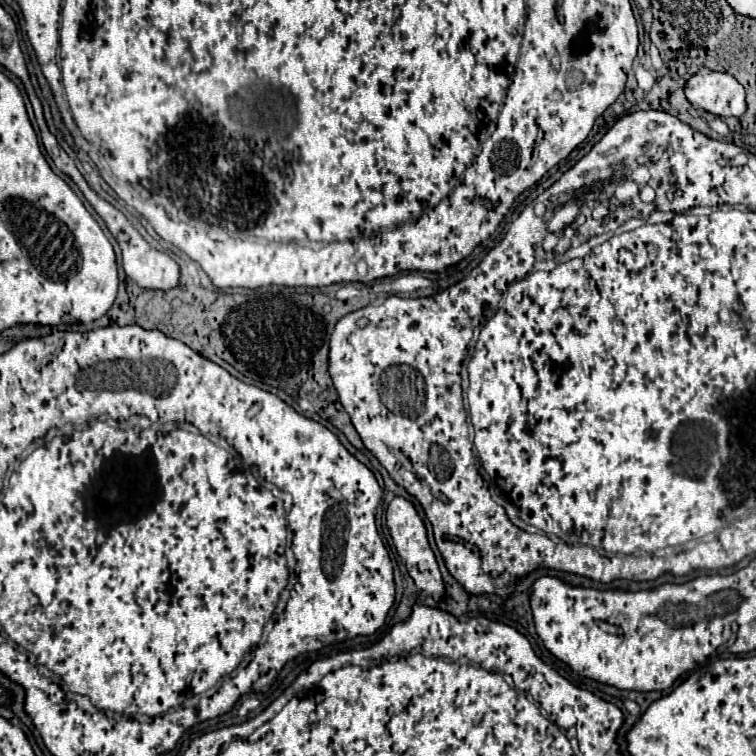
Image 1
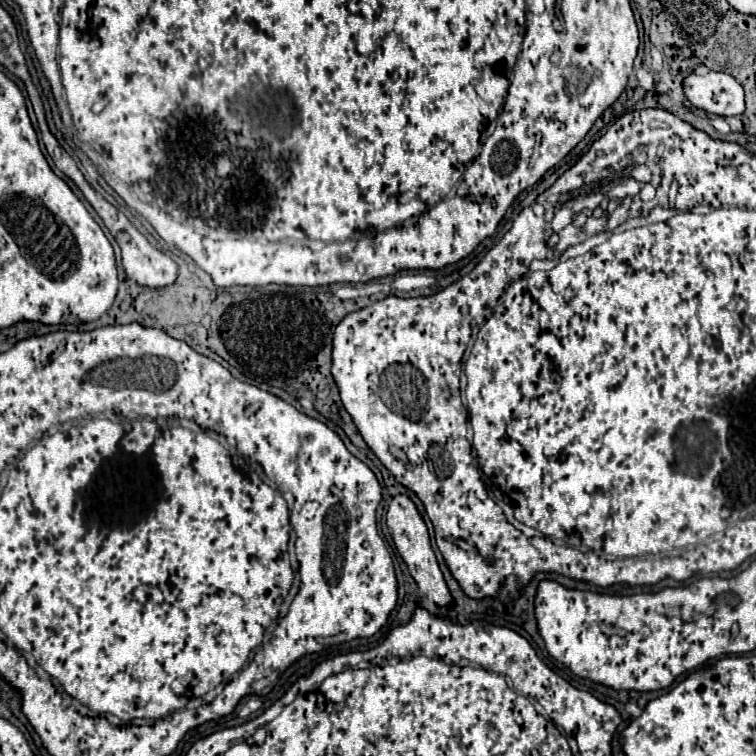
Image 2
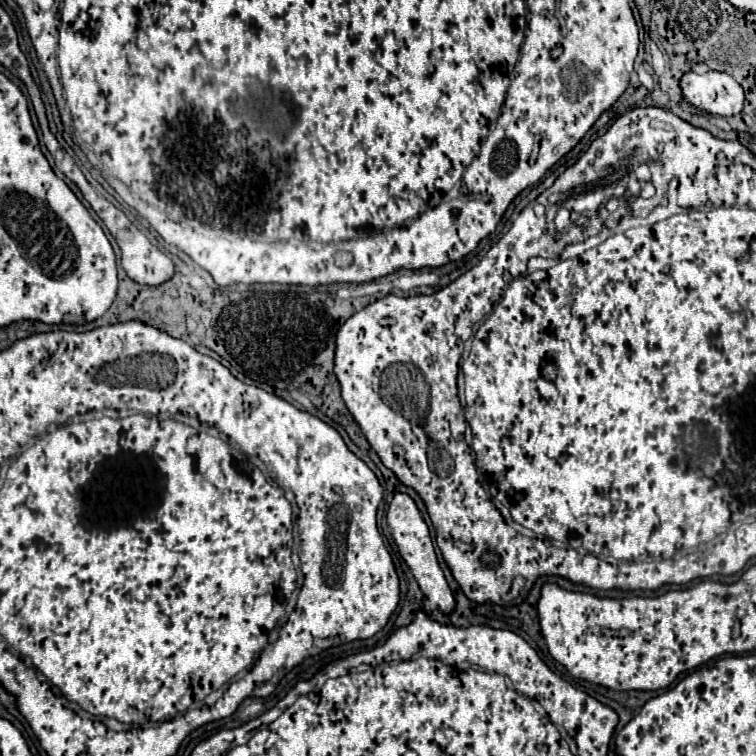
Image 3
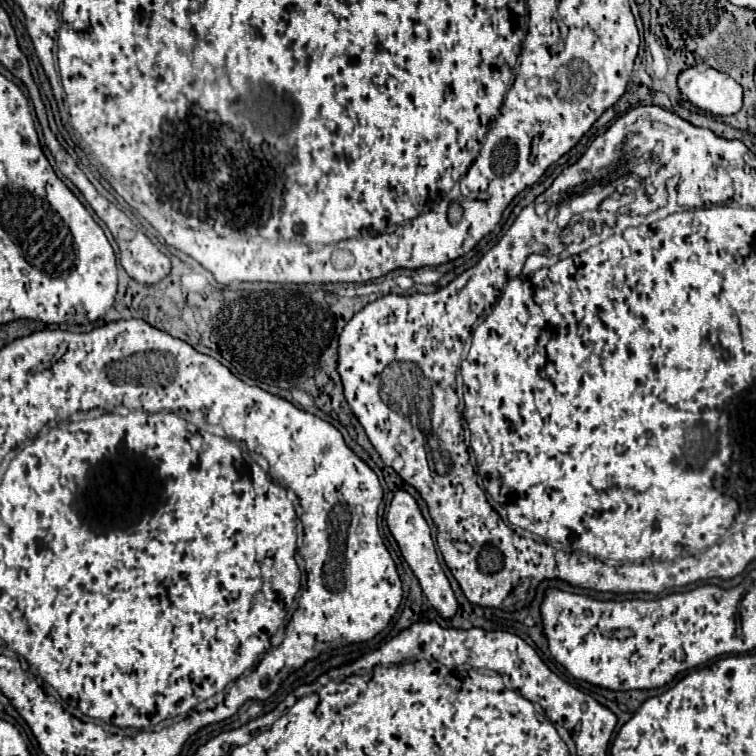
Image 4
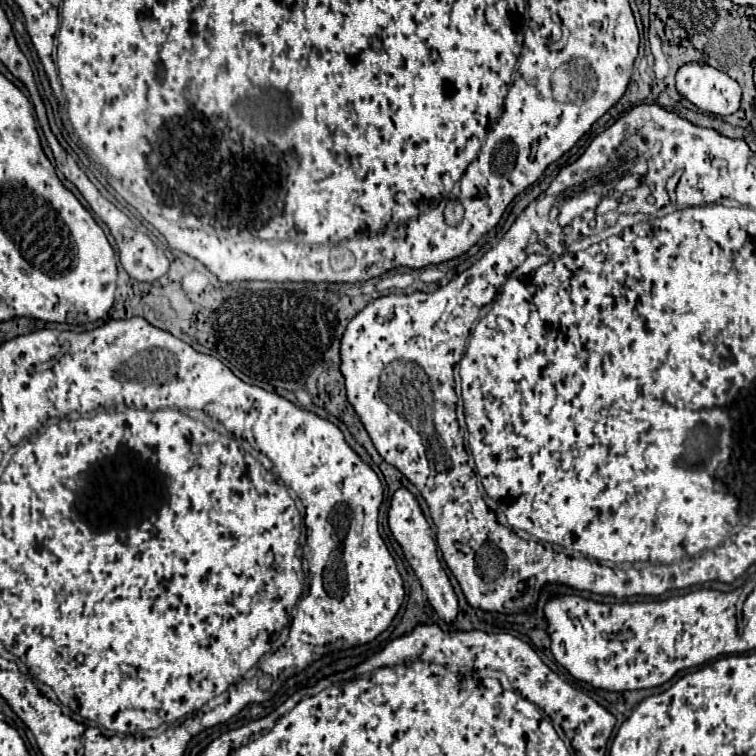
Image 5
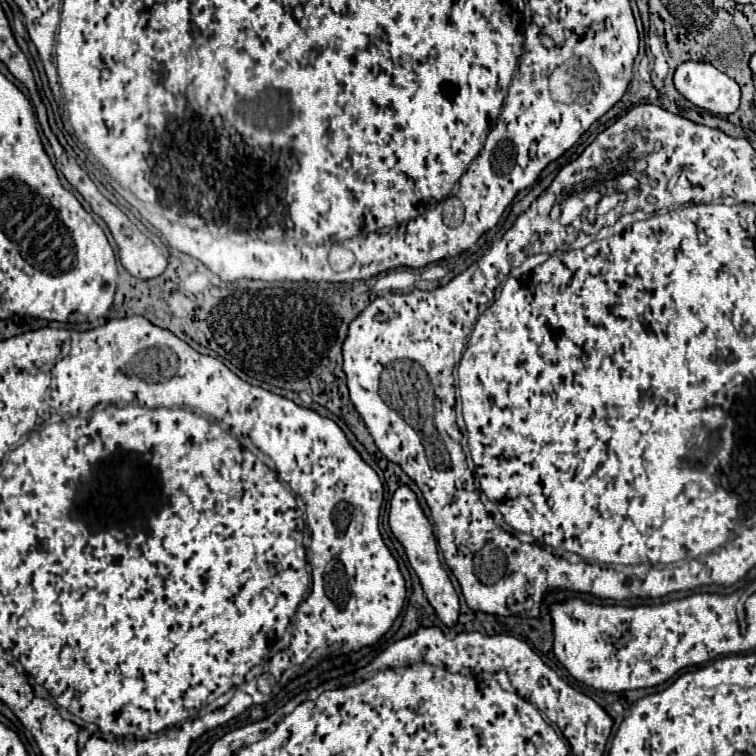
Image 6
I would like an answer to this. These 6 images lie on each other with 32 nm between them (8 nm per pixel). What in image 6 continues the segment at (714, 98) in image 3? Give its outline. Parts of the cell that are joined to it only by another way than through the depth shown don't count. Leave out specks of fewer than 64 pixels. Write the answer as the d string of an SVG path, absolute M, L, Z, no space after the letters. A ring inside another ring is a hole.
M682 62L674 72L676 90L692 104L728 116L738 110L740 86L708 62Z

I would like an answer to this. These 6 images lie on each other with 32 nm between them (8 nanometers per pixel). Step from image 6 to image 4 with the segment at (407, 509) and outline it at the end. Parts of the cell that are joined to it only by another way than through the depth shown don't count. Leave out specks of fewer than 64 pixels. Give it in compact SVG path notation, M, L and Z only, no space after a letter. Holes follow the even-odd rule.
M398 490L390 502L390 510L388 510L388 528L392 532L392 536L396 538L400 550L402 550L402 556L406 558L406 562L410 564L412 572L416 574L420 586L422 586L422 592L426 594L426 598L430 600L430 604L438 610L438 614L444 618L444 620L450 620L456 610L458 610L458 602L456 602L456 596L450 588L450 582L444 574L444 570L440 568L438 564L438 558L436 558L436 548L434 548L434 542L432 542L432 536L430 536L430 526L428 522L424 520L416 500L406 492L406 490Z

